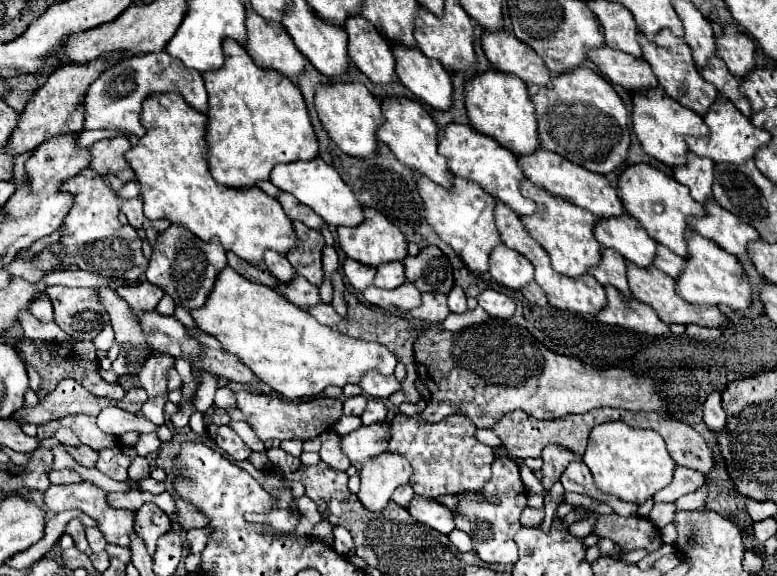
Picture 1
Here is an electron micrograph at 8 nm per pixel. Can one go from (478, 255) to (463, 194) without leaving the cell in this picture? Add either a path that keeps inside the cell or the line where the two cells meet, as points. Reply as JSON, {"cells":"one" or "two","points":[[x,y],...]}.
{"cells":"one","points":[[475,252]]}

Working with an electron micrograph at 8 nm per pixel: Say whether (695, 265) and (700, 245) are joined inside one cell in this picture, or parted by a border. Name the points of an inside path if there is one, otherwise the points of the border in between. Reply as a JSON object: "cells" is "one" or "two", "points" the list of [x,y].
{"cells":"one","points":[[699,255]]}

